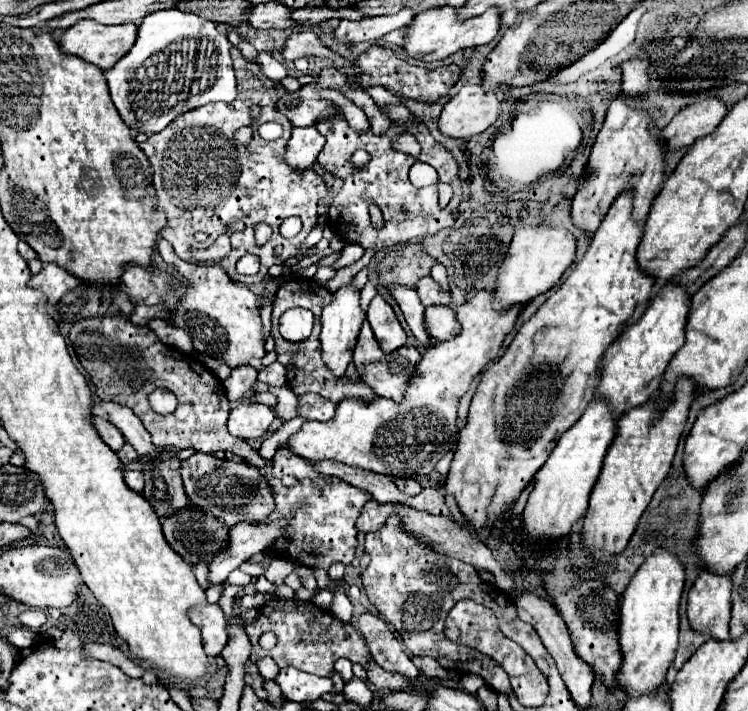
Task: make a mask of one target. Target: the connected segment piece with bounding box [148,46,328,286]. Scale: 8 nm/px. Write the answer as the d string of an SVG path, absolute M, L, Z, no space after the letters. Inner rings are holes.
M234 46L232 48L234 58L234 70L238 80L238 98L230 104L218 102L218 104L206 104L202 108L194 108L194 112L186 112L170 124L170 128L164 128L162 132L148 136L148 142L156 148L156 154L150 158L152 170L154 170L154 188L158 198L158 210L166 212L168 224L162 228L162 238L166 238L176 254L182 260L192 260L190 248L208 248L216 242L220 234L226 232L226 226L230 222L242 220L246 228L242 232L230 234L232 252L220 260L218 266L226 270L230 280L242 282L242 284L258 284L266 278L268 268L276 264L274 246L282 244L284 254L282 258L296 258L302 254L310 254L312 248L302 248L302 242L312 232L312 228L318 222L318 200L328 194L324 180L318 176L314 168L308 168L306 172L294 172L286 164L286 142L292 132L290 120L284 116L284 140L268 142L258 136L258 130L254 130L254 138L248 146L236 146L232 142L232 136L238 128L254 124L248 116L248 108L252 104L258 104L262 112L276 114L276 102L282 94L286 94L286 88L280 82L274 82L262 74L262 68L258 62L250 62L242 56L242 52ZM288 216L302 218L302 230L300 238L284 240L278 232L280 224ZM256 224L268 224L272 226L274 234L264 246L254 244L254 228ZM196 232L206 232L208 240L198 242ZM244 254L256 254L260 258L260 272L254 276L240 276L236 272L236 262Z

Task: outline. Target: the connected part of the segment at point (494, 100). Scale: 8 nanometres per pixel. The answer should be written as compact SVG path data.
M464 84L460 92L450 98L440 114L440 132L450 138L466 138L490 128L502 106L500 90L486 92L482 84Z

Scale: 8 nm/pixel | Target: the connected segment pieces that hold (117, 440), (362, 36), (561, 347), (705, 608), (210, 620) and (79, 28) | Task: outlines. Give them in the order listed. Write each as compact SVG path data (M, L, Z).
M92 416L90 422L92 422L92 426L96 428L98 436L100 436L114 452L122 448L124 436L118 432L118 428L114 428L114 424L110 424L108 420L104 420L104 418L100 418L100 416Z
M402 8L398 14L386 14L386 16L372 16L362 18L358 22L342 20L340 26L334 30L334 36L344 44L356 44L356 42L370 42L386 36L392 30L408 28L414 20L416 12L412 8Z
M624 190L622 196L612 202L590 242L590 248L562 282L558 294L552 294L540 306L540 310L518 330L504 356L482 374L470 404L468 422L460 430L456 454L444 482L444 490L456 498L460 512L476 530L490 526L510 508L512 502L518 500L524 486L534 478L554 450L558 438L578 422L590 400L596 398L606 348L620 336L626 324L636 322L648 308L656 278L646 274L636 260L642 232L644 224L632 216L632 190Z
M704 568L688 592L690 626L698 632L710 632L712 638L728 640L732 614L732 578Z
M218 604L194 606L190 610L190 620L202 630L202 644L208 656L218 656L228 644L226 632L226 616Z
M80 20L62 34L60 46L64 52L76 54L82 60L106 70L130 52L134 36L138 36L136 30L136 24L104 26L94 20Z

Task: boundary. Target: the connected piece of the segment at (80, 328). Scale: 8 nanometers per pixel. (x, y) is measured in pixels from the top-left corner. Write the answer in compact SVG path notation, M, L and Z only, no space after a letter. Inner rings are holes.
M94 316L78 320L70 330L70 342L82 368L90 374L96 396L100 400L128 406L142 420L158 448L166 446L182 450L194 446L198 452L206 454L224 450L242 456L248 464L258 468L270 464L270 460L262 458L258 450L250 448L242 438L236 438L226 430L230 406L224 386L212 372L206 372L208 368L196 356L186 356L180 350L162 344L154 332L134 326L126 316ZM156 386L172 390L178 398L178 408L170 416L156 414L146 406L146 398Z

